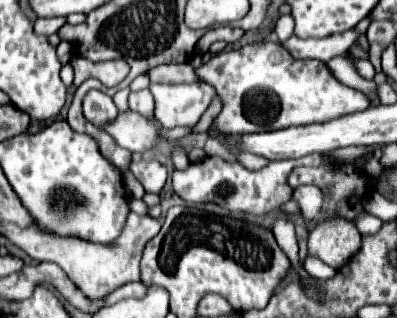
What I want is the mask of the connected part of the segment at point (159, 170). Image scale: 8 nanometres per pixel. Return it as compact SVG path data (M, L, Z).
M133 162L131 164L131 172L137 176L137 180L141 182L141 186L145 188L145 192L149 194L159 194L169 172L165 170L165 166L161 166L159 162Z

